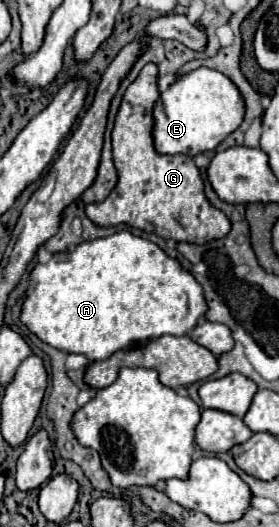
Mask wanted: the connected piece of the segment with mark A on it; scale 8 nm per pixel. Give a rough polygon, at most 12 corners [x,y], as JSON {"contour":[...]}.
{"contour":[[121,230],[31,272],[21,322],[91,362],[207,312],[201,284]]}

